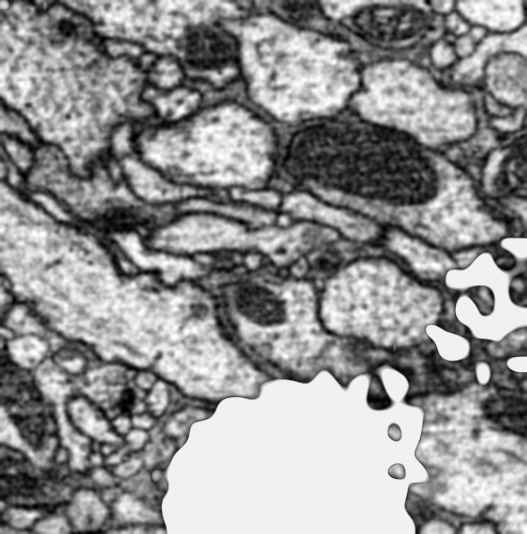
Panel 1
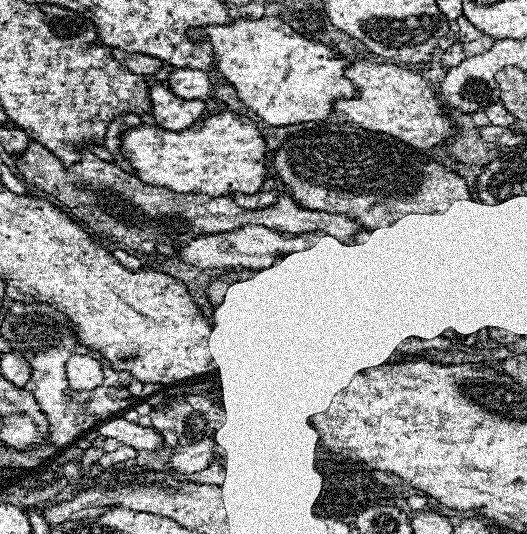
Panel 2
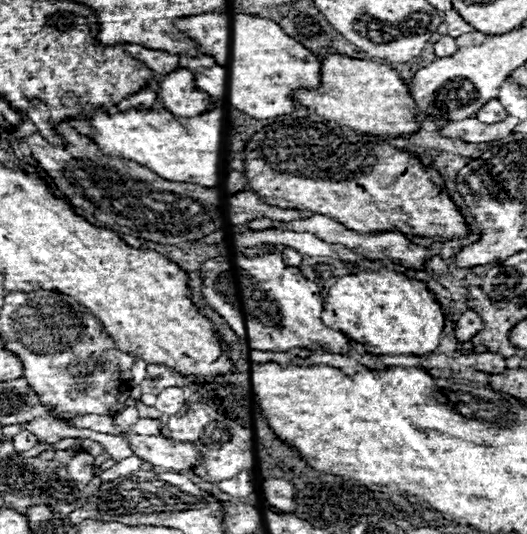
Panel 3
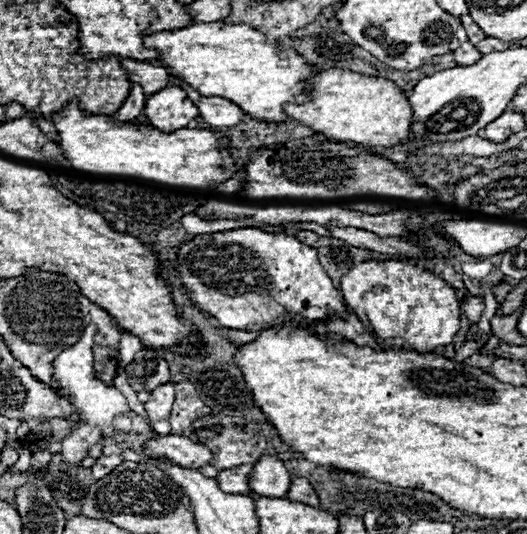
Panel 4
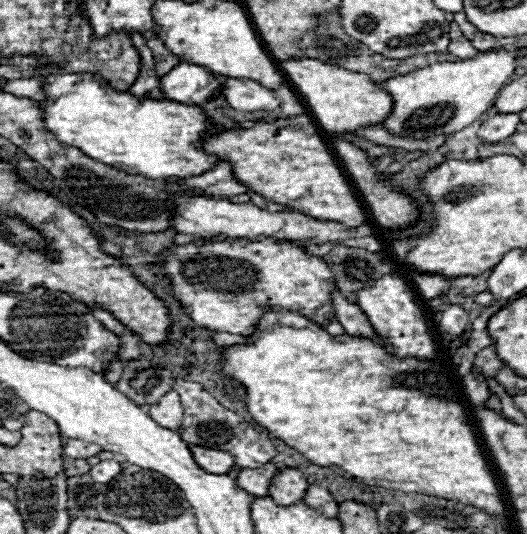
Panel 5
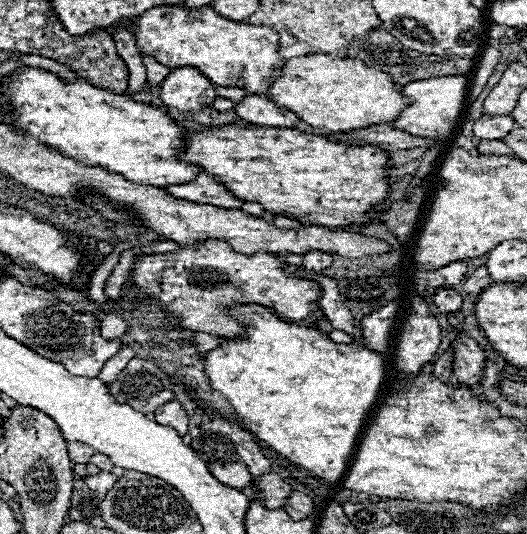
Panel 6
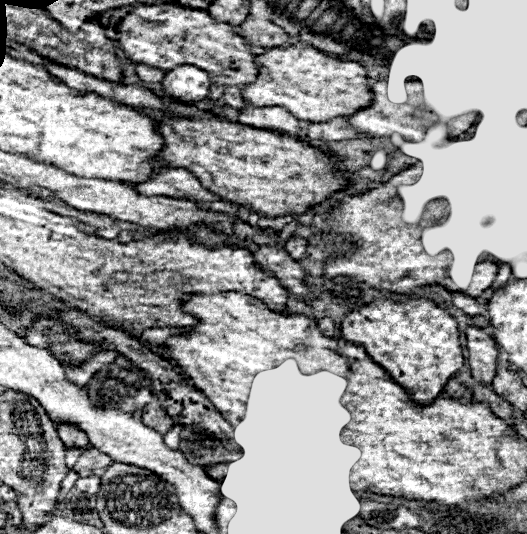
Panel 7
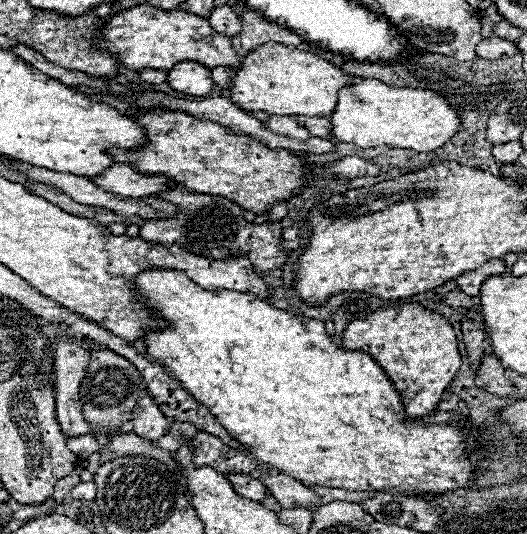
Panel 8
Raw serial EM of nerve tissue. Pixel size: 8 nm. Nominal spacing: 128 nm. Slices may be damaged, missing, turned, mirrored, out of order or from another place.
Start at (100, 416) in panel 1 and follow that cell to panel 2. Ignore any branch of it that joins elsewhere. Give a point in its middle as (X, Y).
(142, 439)

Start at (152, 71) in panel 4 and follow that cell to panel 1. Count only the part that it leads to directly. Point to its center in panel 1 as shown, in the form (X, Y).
(117, 48)

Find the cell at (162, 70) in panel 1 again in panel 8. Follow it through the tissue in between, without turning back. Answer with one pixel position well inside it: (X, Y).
(283, 125)

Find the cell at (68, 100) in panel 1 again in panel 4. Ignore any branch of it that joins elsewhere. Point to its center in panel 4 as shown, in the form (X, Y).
(27, 48)

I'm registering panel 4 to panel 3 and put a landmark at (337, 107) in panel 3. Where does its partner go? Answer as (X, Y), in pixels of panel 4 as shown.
(348, 123)

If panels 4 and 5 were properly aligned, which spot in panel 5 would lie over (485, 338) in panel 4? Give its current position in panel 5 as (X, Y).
(464, 360)

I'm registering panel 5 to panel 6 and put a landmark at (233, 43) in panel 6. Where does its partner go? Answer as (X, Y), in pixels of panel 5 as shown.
(240, 33)

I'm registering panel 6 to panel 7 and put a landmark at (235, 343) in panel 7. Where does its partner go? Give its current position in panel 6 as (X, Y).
(251, 348)

